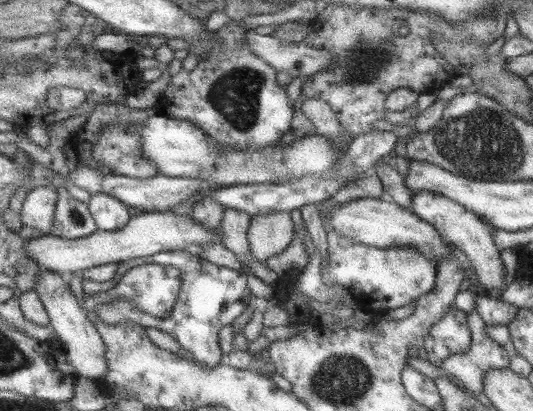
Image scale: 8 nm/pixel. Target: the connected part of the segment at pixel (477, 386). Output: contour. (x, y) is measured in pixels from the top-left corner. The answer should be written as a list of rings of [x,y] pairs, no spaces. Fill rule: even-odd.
[[[475,310],[468,314],[468,326],[472,334],[472,345],[466,353],[456,353],[441,363],[442,369],[458,379],[468,391],[480,393],[484,389],[484,376],[492,369],[509,367],[510,355],[501,343],[498,343],[484,330],[485,321]]]

